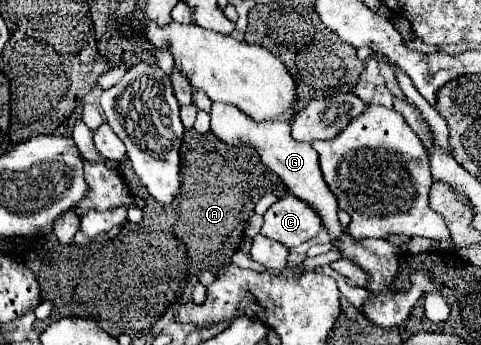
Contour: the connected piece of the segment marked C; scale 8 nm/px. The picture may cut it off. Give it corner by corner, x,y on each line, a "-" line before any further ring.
284,196
272,204
264,214
262,234
288,248
296,248
302,242
314,238
320,232
320,218
298,202
298,198

